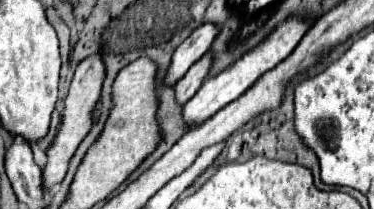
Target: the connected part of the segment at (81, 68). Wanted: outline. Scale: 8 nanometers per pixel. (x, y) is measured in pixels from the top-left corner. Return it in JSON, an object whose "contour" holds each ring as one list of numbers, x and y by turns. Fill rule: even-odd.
{"contour":[[101,54,87,56,83,62,79,62,79,66,75,70,75,76,73,76,73,82,69,86,69,94,65,98,65,112,63,112,63,122,61,122,59,134,55,136,55,142,47,150,47,168,43,172,43,188,45,188,45,192,51,190,55,186,55,182,59,184,65,178,67,164,69,164,71,156,75,154,77,146,81,144,81,140,91,130,91,110,93,110,95,102,99,100,103,80,105,80,105,64,103,64]]}

